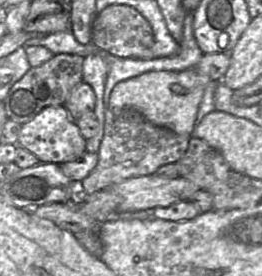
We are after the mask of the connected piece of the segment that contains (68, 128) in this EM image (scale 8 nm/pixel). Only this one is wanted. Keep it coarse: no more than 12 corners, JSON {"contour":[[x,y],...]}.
{"contour":[[64,105],[21,125],[17,145],[41,163],[74,161],[86,139]]}

